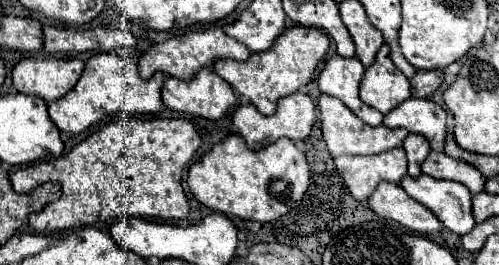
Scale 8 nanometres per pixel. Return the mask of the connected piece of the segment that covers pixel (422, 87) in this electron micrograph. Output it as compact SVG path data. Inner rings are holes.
M440 69L434 71L418 71L412 79L412 97L430 97L442 85L444 73Z

